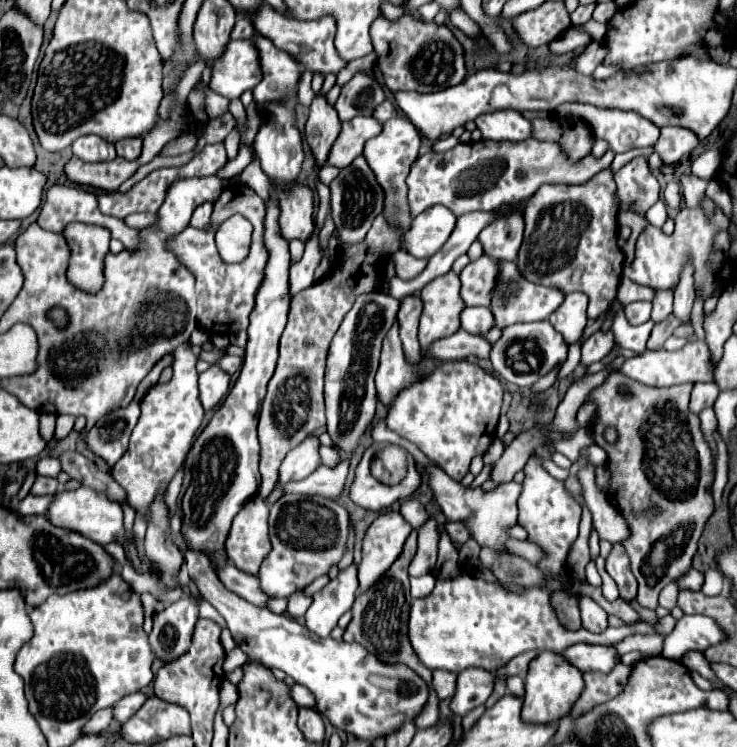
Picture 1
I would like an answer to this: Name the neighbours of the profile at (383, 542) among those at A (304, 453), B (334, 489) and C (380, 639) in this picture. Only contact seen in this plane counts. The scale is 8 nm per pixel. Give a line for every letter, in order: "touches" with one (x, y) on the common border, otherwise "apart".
A: apart
B: apart
C: touches (388, 567)

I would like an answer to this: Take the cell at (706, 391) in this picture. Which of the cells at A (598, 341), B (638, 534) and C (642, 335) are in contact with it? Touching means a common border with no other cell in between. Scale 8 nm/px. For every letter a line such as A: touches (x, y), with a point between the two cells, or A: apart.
A: apart
B: touches (689, 402)
C: apart

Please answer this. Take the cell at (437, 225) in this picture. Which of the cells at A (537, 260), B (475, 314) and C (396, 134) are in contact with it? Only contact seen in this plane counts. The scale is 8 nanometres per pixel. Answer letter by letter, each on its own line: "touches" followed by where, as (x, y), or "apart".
A: apart
B: apart
C: touches (407, 231)

